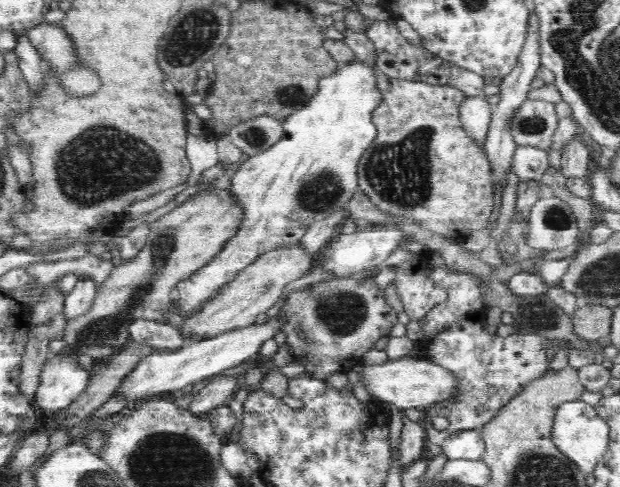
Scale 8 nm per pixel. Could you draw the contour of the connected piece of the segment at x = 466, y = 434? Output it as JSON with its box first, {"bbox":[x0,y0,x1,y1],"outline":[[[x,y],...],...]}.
{"bbox":[442,429,485,460],"outline":[[[480,429],[461,430],[443,441],[442,453],[449,460],[481,460],[485,452],[485,443]]]}

